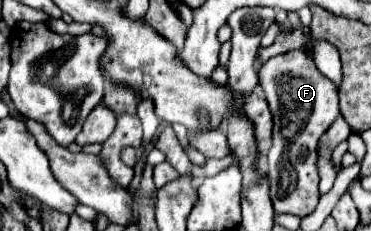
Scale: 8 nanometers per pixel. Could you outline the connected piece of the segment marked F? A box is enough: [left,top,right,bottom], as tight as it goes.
[259,49,339,215]

